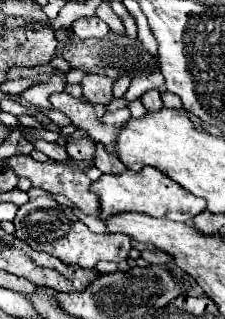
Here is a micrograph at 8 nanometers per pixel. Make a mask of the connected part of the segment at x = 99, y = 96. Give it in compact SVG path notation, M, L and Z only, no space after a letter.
M88 74L82 82L82 92L84 92L84 98L88 102L94 102L94 104L102 104L102 106L108 106L112 102L112 86L114 82L106 76L98 76L98 74Z

